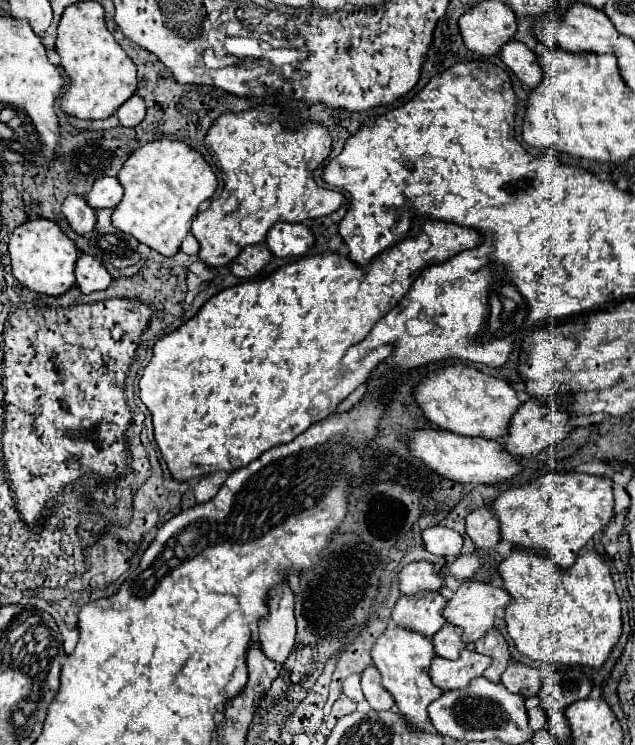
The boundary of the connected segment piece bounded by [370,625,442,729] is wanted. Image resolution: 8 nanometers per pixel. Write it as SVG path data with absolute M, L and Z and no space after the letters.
M388 625L384 633L376 639L370 657L374 667L382 675L382 685L396 699L396 709L408 719L410 725L422 729L422 725L428 721L428 711L426 711L428 705L442 695L442 691L434 687L428 675L430 661L434 659L432 641L426 639L424 635L414 635L414 631L402 631L402 627Z

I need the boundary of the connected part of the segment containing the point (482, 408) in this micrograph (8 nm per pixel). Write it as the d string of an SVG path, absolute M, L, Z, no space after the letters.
M462 363L442 367L438 371L428 373L412 391L416 405L422 409L424 417L446 431L468 435L468 437L490 437L492 441L500 441L506 431L510 417L520 407L518 393L504 381L480 373Z

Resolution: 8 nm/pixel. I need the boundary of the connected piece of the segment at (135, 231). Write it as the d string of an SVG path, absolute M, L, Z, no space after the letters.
M172 139L150 141L136 149L126 159L126 165L122 165L118 181L124 187L124 197L112 211L112 225L164 257L178 253L200 205L208 201L218 187L218 179L204 157L184 141Z

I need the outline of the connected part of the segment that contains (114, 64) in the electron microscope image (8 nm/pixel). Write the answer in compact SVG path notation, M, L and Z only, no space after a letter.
M80 1L64 9L62 19L56 29L56 53L60 55L60 65L64 75L70 79L68 89L60 97L60 107L66 115L78 119L108 119L114 111L136 93L136 65L116 43L112 33L106 29L104 9L96 1Z

